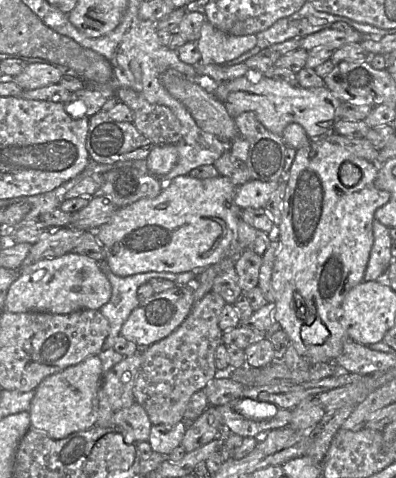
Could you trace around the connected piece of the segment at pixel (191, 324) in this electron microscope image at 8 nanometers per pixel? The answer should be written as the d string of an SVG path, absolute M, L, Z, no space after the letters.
M210 291L199 302L182 324L164 339L142 350L142 365L137 373L133 394L135 402L146 411L152 425L175 425L184 421L183 416L191 396L203 390L207 384L220 374L215 366L215 351L222 343L224 332L219 327L219 317L225 300L217 293Z

